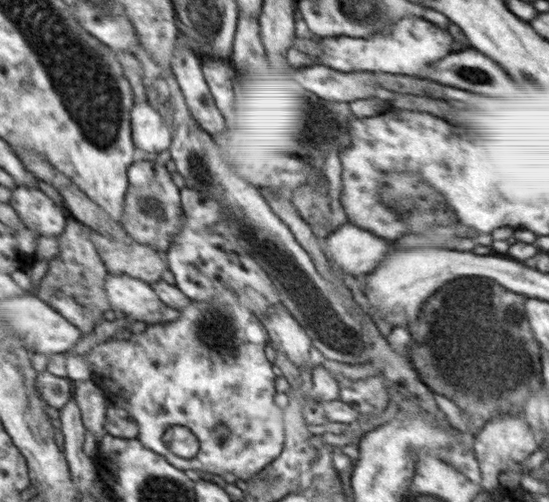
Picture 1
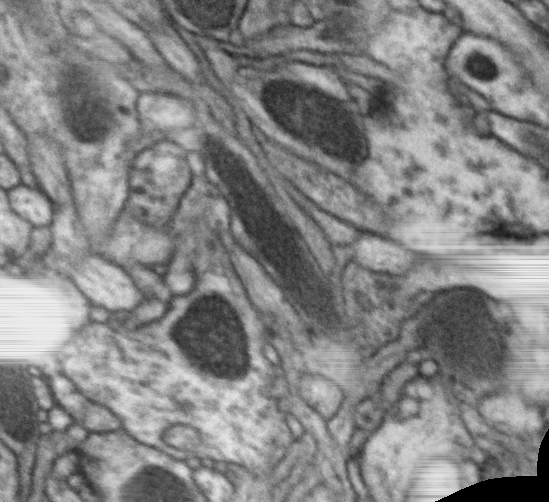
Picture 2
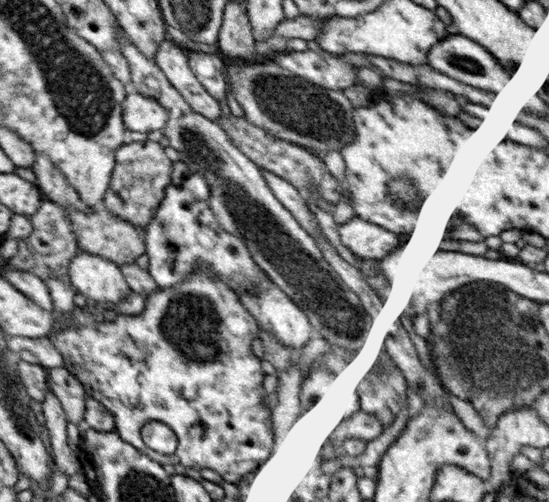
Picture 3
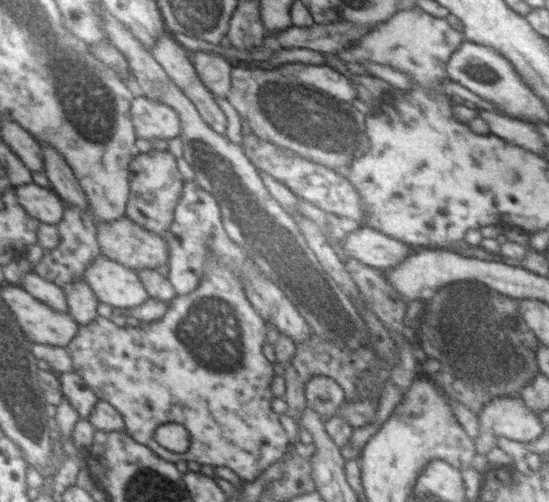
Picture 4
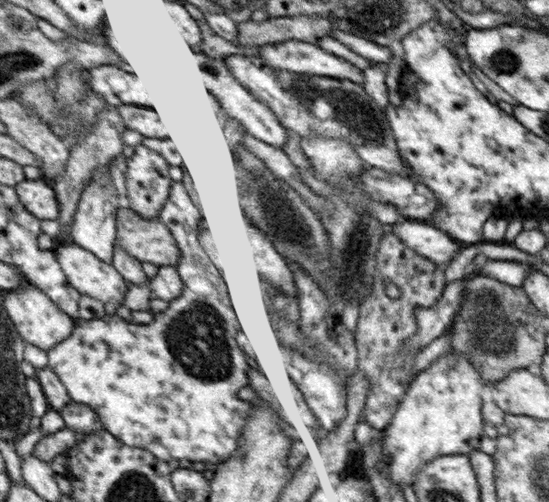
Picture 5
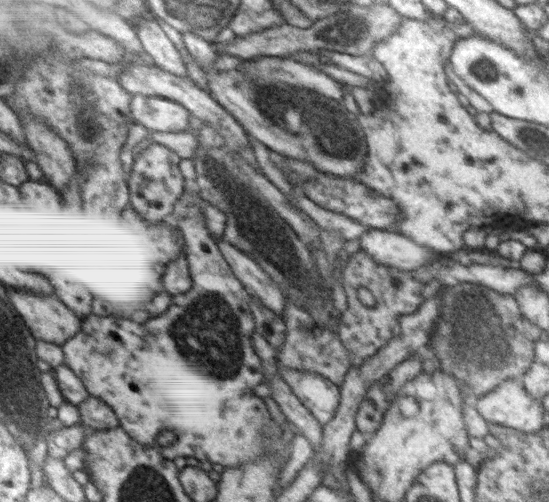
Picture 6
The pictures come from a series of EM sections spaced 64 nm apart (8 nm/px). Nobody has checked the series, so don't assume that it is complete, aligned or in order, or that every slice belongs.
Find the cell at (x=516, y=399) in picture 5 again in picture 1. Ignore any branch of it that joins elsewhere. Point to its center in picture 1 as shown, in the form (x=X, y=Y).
(x=506, y=441)

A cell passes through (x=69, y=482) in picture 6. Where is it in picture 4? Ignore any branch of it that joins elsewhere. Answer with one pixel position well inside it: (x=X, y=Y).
(x=79, y=501)

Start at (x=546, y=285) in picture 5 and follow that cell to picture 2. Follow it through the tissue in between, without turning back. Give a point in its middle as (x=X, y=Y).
(x=537, y=320)

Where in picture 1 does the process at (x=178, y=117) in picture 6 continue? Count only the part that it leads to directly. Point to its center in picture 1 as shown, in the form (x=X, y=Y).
(x=148, y=133)

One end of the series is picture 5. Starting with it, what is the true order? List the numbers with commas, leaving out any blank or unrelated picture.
5, 6, 2, 4, 3, 1

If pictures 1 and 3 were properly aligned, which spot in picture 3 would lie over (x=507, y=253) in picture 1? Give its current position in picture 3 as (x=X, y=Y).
(x=518, y=258)

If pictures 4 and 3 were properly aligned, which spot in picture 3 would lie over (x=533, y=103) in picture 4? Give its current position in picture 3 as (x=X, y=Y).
(x=548, y=109)

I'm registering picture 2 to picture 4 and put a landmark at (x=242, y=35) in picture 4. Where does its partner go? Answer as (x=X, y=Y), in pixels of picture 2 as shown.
(x=250, y=34)

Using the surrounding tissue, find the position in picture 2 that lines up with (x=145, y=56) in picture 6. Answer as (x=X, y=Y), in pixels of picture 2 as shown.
(x=154, y=55)

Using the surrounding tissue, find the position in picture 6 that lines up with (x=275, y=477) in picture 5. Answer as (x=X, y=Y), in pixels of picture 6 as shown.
(x=278, y=476)

